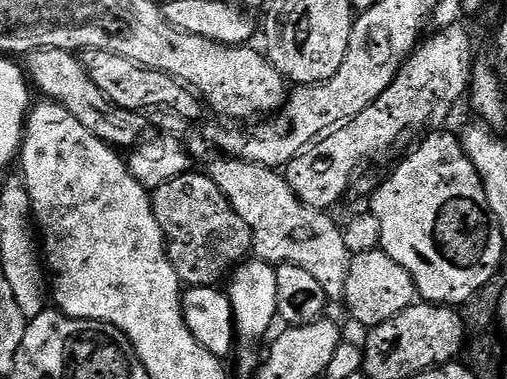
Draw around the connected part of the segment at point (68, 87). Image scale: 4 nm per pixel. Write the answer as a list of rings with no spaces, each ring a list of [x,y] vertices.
[[[44,48],[43,50],[32,50],[24,62],[24,70],[32,83],[33,89],[42,93],[43,99],[55,102],[64,107],[92,136],[104,140],[109,146],[115,148],[133,148],[143,141],[146,130],[146,122],[143,115],[137,110],[120,108],[92,84],[92,78],[82,66],[82,61],[77,53],[64,48]]]

